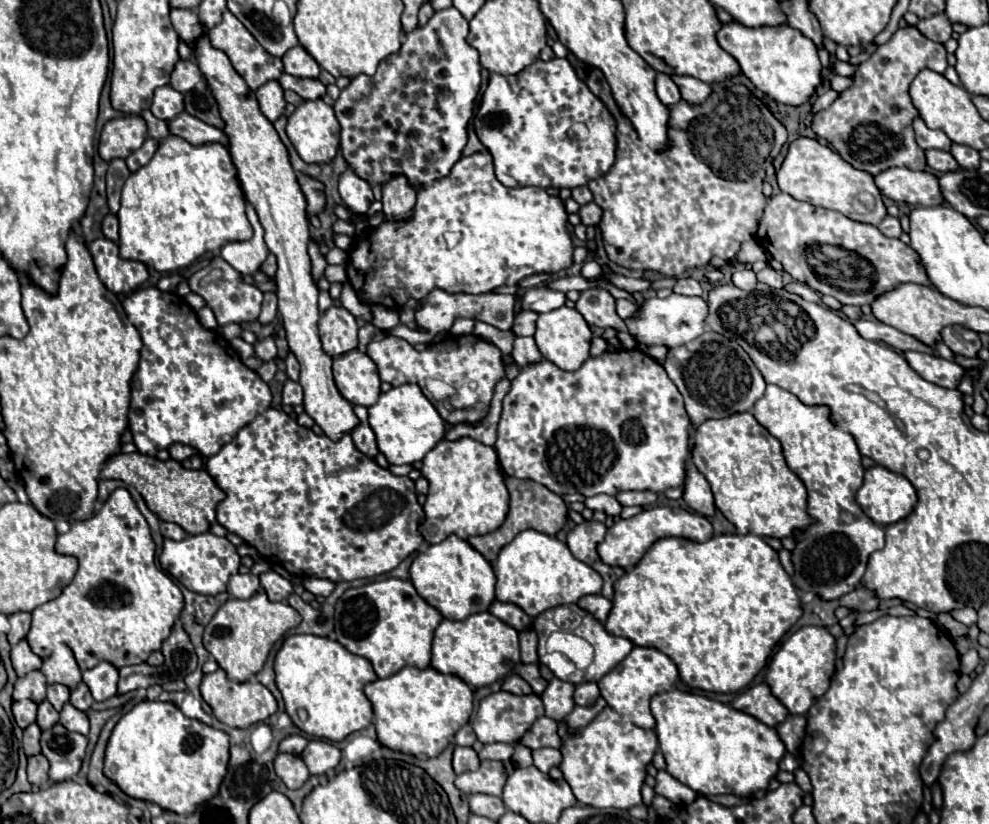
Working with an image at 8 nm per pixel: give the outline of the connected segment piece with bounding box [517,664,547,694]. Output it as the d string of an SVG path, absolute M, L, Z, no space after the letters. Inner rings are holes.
M519 664L517 674L529 682L529 686L533 688L535 694L543 694L543 690L547 688L547 680L541 678L537 664Z

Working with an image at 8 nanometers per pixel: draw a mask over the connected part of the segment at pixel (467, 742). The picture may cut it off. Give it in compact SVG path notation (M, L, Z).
M467 724L467 726L463 726L457 734L455 734L455 744L457 746L473 746L473 742L477 740L477 736L475 736L475 732L473 732L473 728Z

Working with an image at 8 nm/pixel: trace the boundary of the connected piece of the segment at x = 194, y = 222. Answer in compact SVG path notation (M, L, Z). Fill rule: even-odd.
M179 136L163 138L151 162L127 178L117 218L119 256L143 262L157 272L185 268L205 252L253 236L229 150L221 144L193 146Z

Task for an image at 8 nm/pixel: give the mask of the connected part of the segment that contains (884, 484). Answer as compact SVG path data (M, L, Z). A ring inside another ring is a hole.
M873 466L865 470L863 486L857 490L857 502L875 524L889 526L913 512L917 492L905 476L883 466Z

